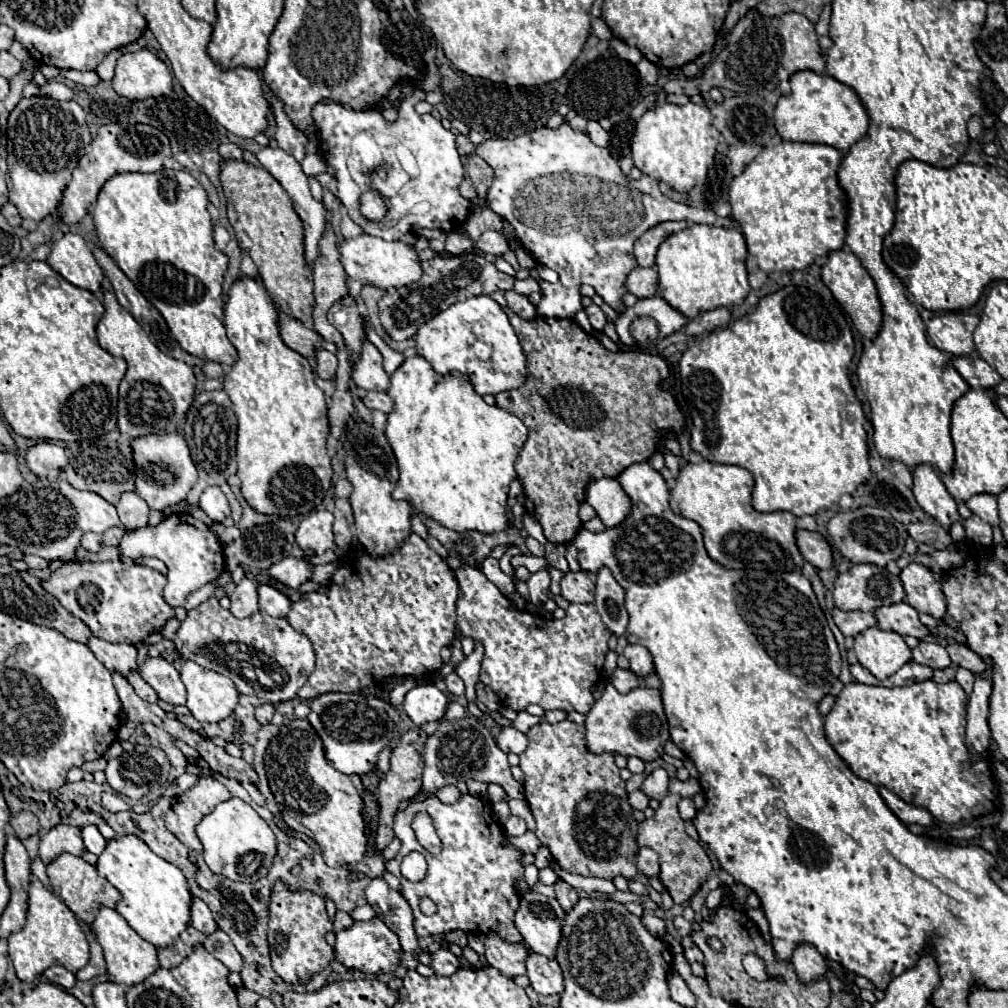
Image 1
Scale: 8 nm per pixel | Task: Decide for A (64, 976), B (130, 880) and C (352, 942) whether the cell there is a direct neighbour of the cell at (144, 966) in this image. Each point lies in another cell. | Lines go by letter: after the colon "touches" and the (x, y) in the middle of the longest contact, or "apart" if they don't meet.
A: apart
B: touches (134, 929)
C: apart

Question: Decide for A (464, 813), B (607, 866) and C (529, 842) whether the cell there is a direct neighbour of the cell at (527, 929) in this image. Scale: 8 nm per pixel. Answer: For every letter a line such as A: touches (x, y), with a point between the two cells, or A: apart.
A: touches (514, 922)
B: apart
C: apart

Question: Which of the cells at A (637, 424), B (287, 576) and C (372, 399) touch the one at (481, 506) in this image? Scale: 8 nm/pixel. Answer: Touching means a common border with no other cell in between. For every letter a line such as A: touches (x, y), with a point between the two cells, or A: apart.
A: touches (524, 442)
B: apart
C: touches (392, 401)

